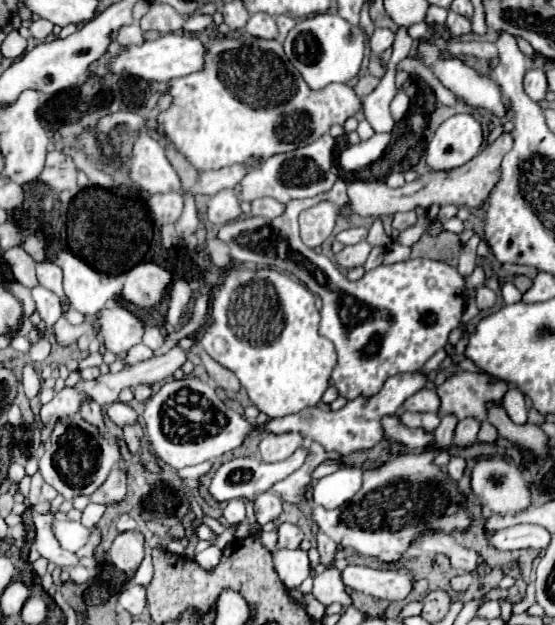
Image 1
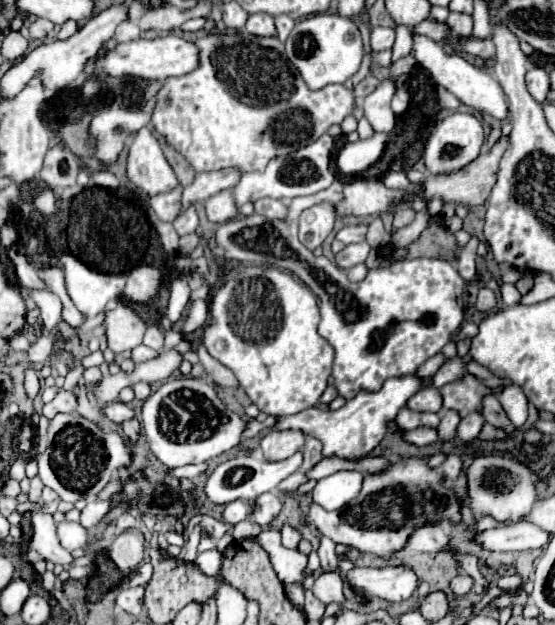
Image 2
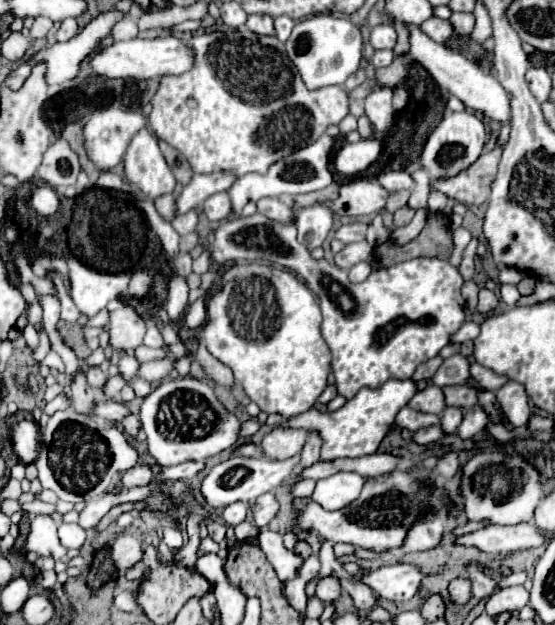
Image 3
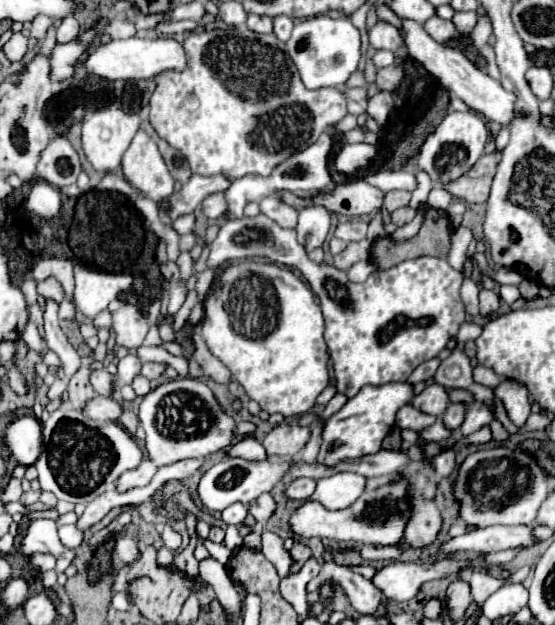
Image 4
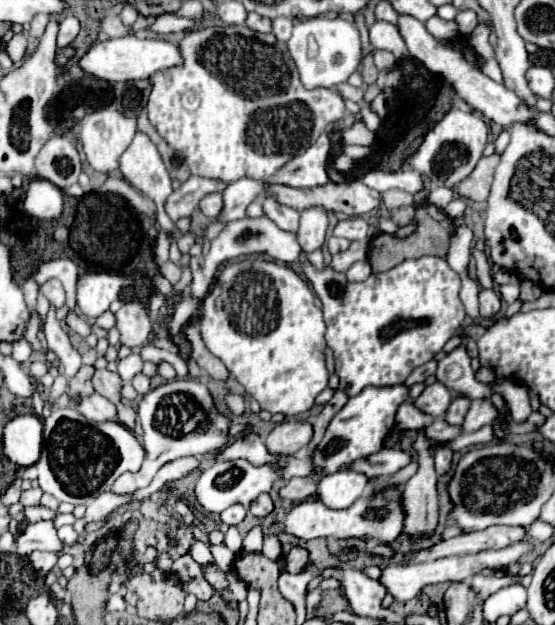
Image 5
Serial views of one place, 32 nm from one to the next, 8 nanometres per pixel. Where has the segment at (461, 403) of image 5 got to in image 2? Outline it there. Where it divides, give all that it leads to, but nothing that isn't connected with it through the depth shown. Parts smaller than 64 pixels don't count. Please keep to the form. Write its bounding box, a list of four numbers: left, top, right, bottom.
[438,410,460,440]

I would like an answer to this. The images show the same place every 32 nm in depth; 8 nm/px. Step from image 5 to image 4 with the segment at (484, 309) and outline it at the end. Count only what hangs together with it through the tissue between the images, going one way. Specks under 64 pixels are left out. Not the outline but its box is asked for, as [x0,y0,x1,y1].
[480,290,500,316]

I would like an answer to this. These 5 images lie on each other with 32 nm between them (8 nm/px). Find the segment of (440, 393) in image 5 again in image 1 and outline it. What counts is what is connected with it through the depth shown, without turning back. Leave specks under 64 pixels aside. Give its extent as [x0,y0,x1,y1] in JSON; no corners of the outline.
[402,388,440,412]

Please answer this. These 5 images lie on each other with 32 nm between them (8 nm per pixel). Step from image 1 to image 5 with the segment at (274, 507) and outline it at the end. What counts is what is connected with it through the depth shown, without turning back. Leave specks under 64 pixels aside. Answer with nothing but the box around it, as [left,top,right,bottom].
[250,494,274,516]

